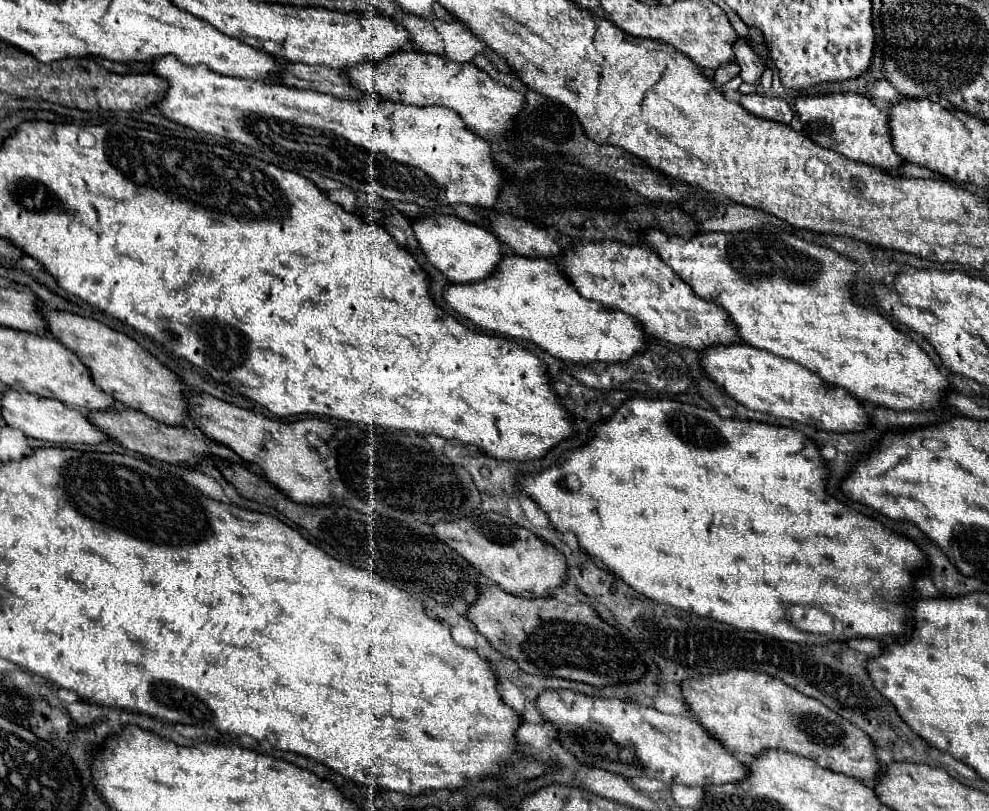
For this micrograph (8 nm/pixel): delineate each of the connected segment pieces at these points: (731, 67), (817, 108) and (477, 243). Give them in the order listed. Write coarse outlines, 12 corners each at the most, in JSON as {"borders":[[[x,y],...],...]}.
{"borders":[[[736,63],[720,65],[714,73],[714,83],[728,83],[740,73]],[[858,93],[798,97],[802,131],[898,173],[890,117]],[[424,215],[412,229],[452,283],[492,277],[504,245],[454,215]]]}

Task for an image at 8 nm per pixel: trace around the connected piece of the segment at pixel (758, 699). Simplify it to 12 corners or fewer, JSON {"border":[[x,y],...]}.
{"border":[[770,675],[684,681],[702,727],[746,763],[776,749],[870,785],[862,729]]}

